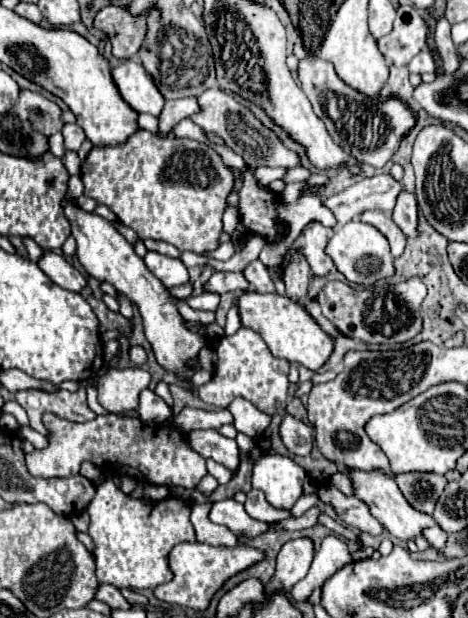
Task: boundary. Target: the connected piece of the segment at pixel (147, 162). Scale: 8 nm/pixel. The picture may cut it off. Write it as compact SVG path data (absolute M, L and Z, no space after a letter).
M140 129L118 147L92 149L82 163L82 183L86 197L106 203L140 239L166 241L180 251L204 255L220 247L222 213L234 185L234 173L206 143L178 137L162 139Z

